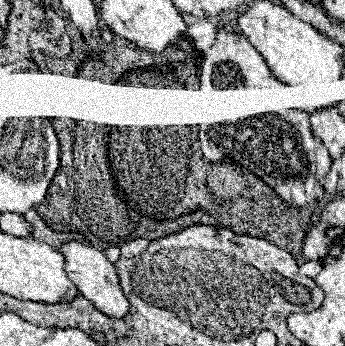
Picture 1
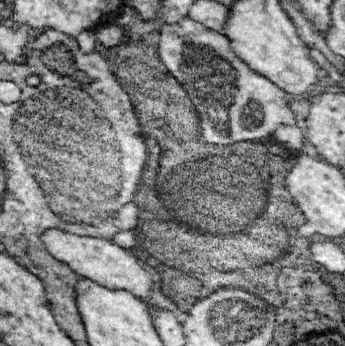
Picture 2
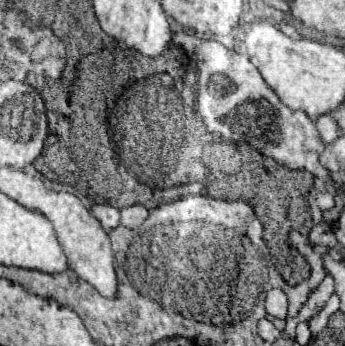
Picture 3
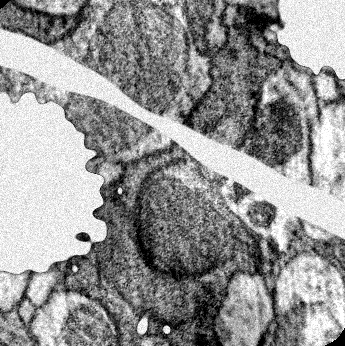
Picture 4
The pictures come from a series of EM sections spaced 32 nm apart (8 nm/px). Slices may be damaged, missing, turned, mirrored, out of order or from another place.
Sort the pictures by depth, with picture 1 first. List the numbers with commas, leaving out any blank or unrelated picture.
1, 2, 4, 3

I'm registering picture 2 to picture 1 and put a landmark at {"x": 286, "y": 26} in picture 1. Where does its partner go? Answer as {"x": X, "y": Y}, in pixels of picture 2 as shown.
{"x": 293, "y": 49}

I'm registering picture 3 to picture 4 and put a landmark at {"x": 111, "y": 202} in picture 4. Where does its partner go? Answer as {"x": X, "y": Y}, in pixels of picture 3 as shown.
{"x": 118, "y": 197}

